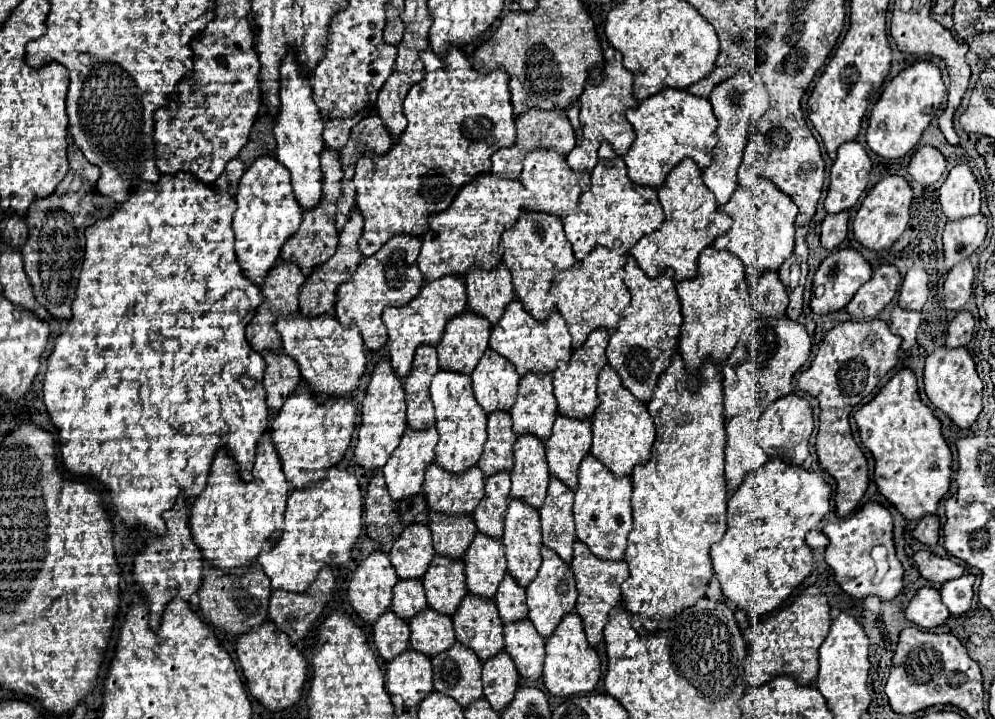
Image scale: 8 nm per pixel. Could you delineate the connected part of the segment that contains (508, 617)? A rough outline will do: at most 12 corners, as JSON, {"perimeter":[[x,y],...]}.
{"perimeter":[[507,574],[495,604],[503,624],[527,618],[525,590]]}

